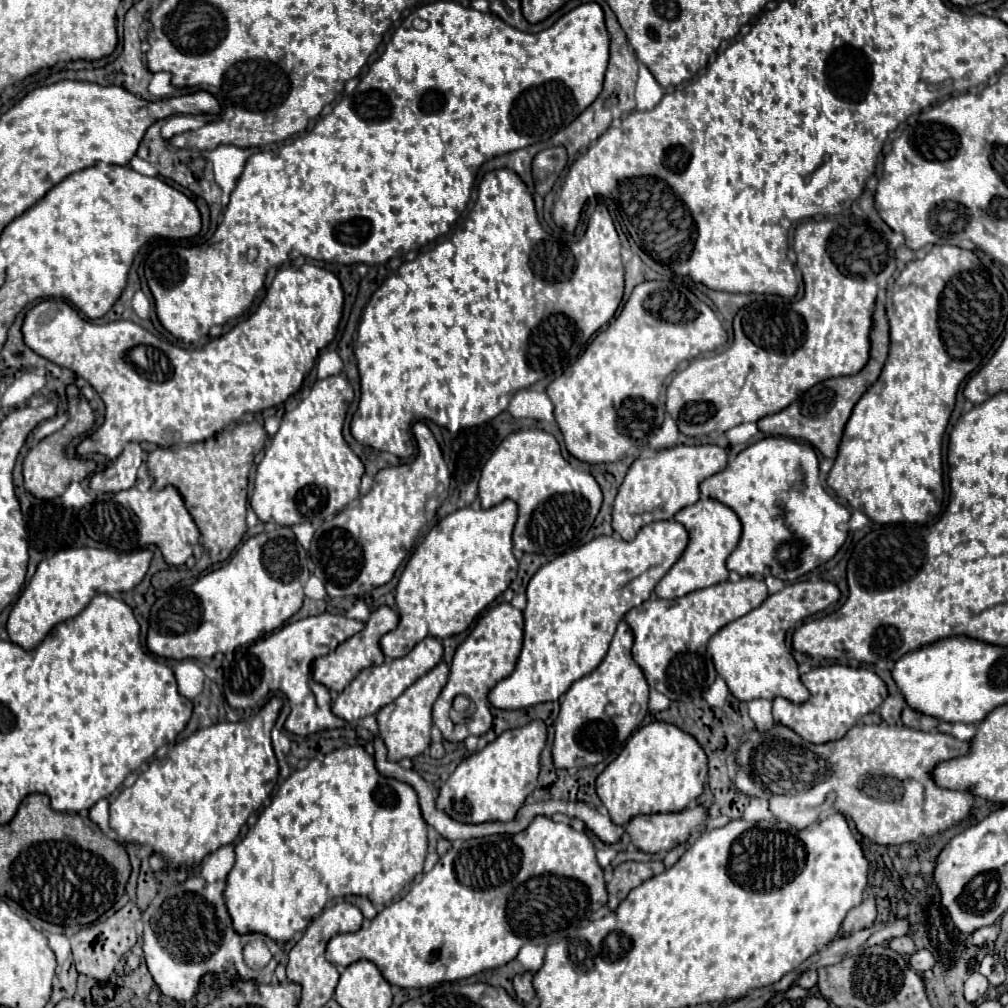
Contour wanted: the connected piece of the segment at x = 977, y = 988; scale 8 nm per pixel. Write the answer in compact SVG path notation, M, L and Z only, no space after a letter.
M974 971L968 979L966 979L966 983L964 983L964 997L966 997L966 1001L968 1003L976 1003L984 993L986 993L986 989L988 989L988 979L984 977L984 975L980 975L978 971Z

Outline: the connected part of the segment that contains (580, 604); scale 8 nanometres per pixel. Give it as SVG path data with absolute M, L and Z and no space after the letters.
M668 519L644 525L634 541L622 541L600 535L594 537L590 543L542 565L526 587L528 605L524 609L524 647L518 657L516 669L512 675L496 683L496 687L488 695L490 703L496 709L524 709L560 699L574 681L586 677L586 673L592 673L600 665L602 657L606 657L606 649L610 647L612 635L622 617L630 609L642 605L642 601L650 599L654 587L680 559L686 545L688 533L684 525L674 519Z

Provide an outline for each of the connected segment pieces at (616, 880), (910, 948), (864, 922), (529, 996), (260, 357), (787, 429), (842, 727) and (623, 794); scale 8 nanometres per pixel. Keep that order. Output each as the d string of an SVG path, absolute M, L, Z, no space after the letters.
M624 861L618 867L614 867L614 875L608 883L608 907L616 909L620 901L626 899L626 895L652 877L650 863L640 861Z
M896 937L896 939L890 939L890 941L888 941L888 947L894 949L896 953L900 953L900 955L912 955L912 953L916 951L916 947L914 947L914 943L912 943L910 937Z
M866 897L858 907L850 909L844 923L842 923L842 929L844 929L844 935L850 935L854 931L860 931L860 929L866 929L874 923L876 919L876 903L874 903L874 897Z
M522 973L522 975L516 975L514 977L514 991L518 995L520 1001L528 1003L536 997L534 993L534 987L532 987L532 973Z
M302 263L282 267L276 273L258 311L244 323L236 325L230 333L212 339L202 349L180 349L154 337L150 331L132 321L112 321L104 325L90 323L82 319L66 301L58 299L36 303L26 313L22 333L26 345L38 355L84 377L98 391L106 405L104 423L78 445L78 453L102 453L108 459L116 459L130 441L148 441L160 447L206 441L208 437L220 433L226 425L240 421L246 413L260 413L286 401L300 389L306 373L314 367L320 349L334 339L342 319L342 307L344 291L338 277L328 269Z
M880 291L878 301L876 301L876 309L874 309L874 327L870 333L870 341L872 341L872 357L866 363L866 367L850 377L836 377L836 379L826 379L818 385L814 385L812 389L808 389L804 395L800 395L792 405L788 405L786 409L762 417L758 421L758 429L766 435L774 435L774 437L792 437L792 439L804 439L808 443L812 443L824 457L828 459L836 459L838 455L838 445L844 433L844 427L850 419L850 413L854 409L854 405L858 403L858 399L866 393L866 389L870 387L870 383L874 383L888 359L888 349L890 349L890 327L888 327L888 319L886 319L886 295L884 291Z
M848 665L816 667L802 675L802 683L808 687L810 699L802 705L796 705L785 698L776 697L772 703L772 715L774 723L794 729L794 733L798 733L810 743L826 743L840 739L866 713L876 711L888 695L884 681L874 671L862 667L854 669Z
M648 723L632 733L622 753L598 775L596 793L616 825L628 825L636 815L674 813L694 803L704 789L708 757L690 733L670 723Z

